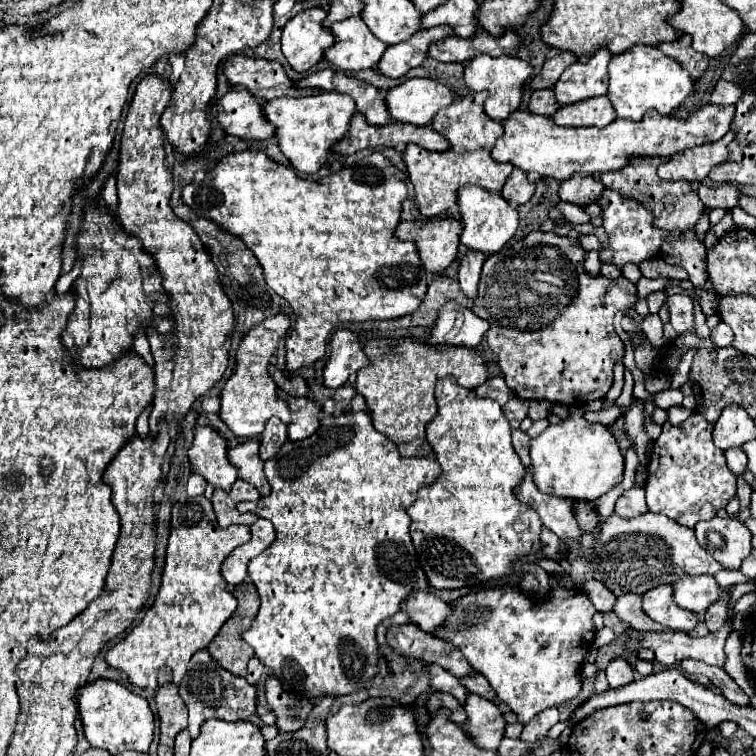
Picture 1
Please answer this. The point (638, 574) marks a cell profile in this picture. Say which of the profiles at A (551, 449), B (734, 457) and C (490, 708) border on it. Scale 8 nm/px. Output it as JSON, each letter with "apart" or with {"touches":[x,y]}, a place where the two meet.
{"A":{"touches":[583,499]},"B":"apart","C":"apart"}

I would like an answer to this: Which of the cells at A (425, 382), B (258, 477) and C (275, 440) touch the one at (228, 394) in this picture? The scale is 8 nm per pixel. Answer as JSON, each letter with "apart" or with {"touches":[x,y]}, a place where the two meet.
{"A":"apart","B":{"touches":[249,438]},"C":{"touches":[271,418]}}

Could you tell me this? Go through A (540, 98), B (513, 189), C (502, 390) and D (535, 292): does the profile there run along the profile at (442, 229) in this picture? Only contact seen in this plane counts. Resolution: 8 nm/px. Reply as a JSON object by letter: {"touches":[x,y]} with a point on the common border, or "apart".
{"A":"apart","B":"apart","C":"apart","D":"apart"}

